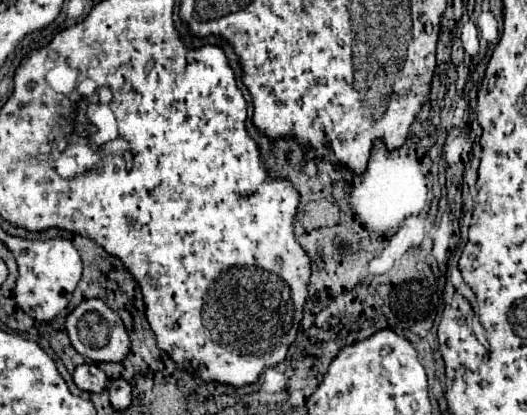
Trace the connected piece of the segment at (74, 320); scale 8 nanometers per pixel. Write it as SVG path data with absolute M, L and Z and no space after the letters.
M85 299L81 301L67 317L65 317L65 329L67 335L75 347L77 353L81 353L85 359L91 361L123 361L129 353L129 337L125 331L125 325L121 317L111 311L103 301L99 299Z

